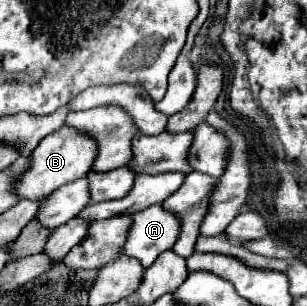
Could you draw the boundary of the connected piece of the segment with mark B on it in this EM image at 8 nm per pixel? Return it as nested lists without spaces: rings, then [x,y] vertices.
[[[62,127],[60,131],[54,131],[52,135],[46,135],[40,145],[32,151],[32,167],[20,177],[18,193],[24,199],[40,199],[56,191],[58,187],[76,181],[84,177],[92,169],[92,159],[96,157],[96,143],[88,139],[88,135],[80,135],[80,131],[74,131],[74,127]]]

